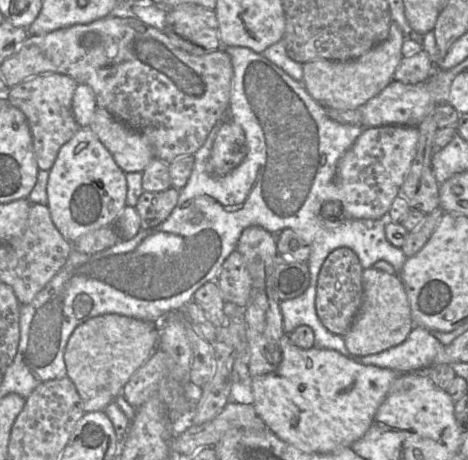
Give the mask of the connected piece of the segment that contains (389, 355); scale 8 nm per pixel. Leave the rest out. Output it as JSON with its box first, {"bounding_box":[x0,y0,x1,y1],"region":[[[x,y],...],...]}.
{"bounding_box":[358,325,445,373],"region":[[[415,325],[406,340],[401,344],[376,354],[358,356],[358,358],[364,360],[366,363],[370,363],[365,365],[389,368],[399,373],[417,372],[436,365],[435,359],[444,348],[445,345],[443,345],[430,330],[421,325]]]}

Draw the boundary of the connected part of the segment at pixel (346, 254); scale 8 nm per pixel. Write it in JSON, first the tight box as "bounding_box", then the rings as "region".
{"bounding_box":[316,247,363,336],"region":[[[349,247],[333,250],[324,261],[318,276],[316,310],[330,332],[344,336],[353,324],[363,301],[363,271],[358,255]]]}

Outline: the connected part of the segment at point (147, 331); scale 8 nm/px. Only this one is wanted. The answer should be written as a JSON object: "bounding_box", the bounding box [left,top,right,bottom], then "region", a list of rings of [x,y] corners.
{"bounding_box":[64,314,159,412],"region":[[[119,314],[90,318],[71,333],[64,351],[67,377],[75,385],[86,412],[103,411],[157,347],[159,322]]]}

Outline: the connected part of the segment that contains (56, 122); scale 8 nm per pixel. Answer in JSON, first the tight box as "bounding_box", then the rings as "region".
{"bounding_box":[5,73,80,170],"region":[[[46,73],[28,78],[5,92],[8,103],[21,110],[27,119],[34,156],[41,170],[51,169],[60,148],[80,128],[72,113],[72,98],[77,85],[78,83],[67,75]]]}

